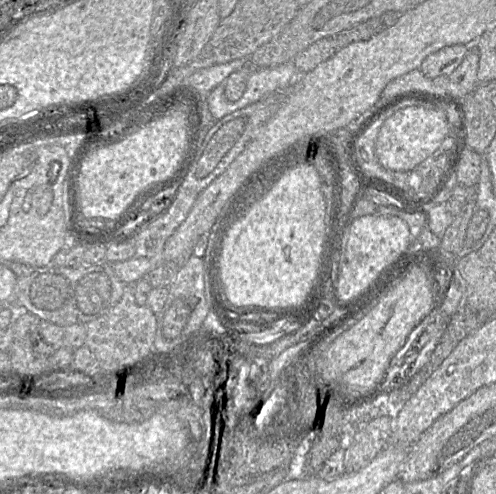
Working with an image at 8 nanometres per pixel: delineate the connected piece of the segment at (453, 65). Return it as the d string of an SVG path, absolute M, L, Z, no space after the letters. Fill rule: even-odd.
M463 44L444 47L424 59L420 70L430 79L449 76L461 65L468 50L469 46Z

